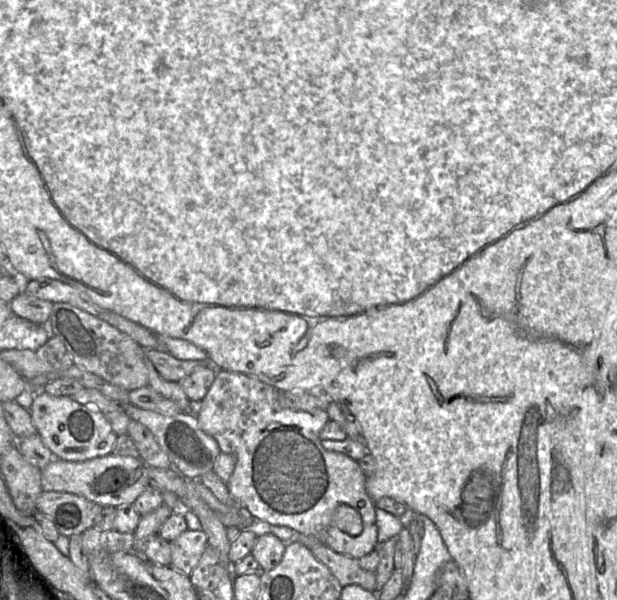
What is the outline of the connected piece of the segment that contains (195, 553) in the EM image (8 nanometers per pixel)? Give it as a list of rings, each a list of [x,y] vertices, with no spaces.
[[[187,529],[171,542],[171,567],[189,576],[208,546],[207,534]]]

